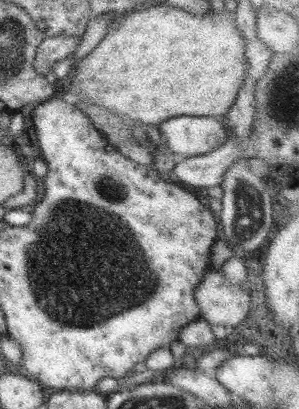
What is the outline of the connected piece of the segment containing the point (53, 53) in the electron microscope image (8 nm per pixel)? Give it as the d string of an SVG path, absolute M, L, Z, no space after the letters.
M49 36L39 43L32 62L32 67L37 74L45 76L52 72L52 66L55 62L67 58L76 50L81 36Z

